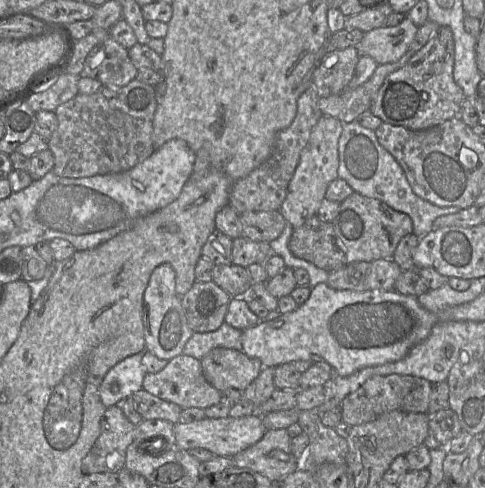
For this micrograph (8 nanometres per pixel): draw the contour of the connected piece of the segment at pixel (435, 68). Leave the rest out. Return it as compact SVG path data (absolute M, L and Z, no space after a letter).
M441 26L437 35L418 50L403 67L385 78L369 111L383 122L415 131L459 117L461 105L467 98L453 78L454 48L451 29Z

